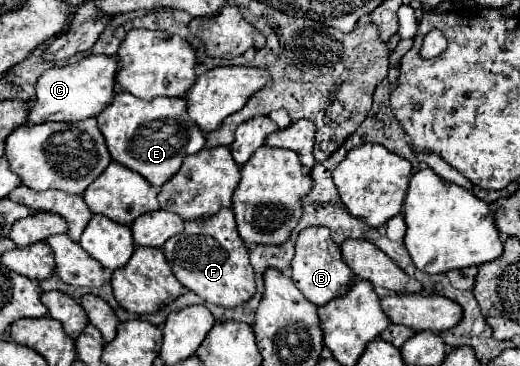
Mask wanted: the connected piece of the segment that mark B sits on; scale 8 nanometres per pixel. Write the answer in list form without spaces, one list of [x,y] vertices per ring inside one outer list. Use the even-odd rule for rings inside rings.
[[[307,227],[299,233],[295,245],[295,257],[291,261],[291,279],[295,287],[317,307],[327,305],[333,297],[341,297],[355,281],[353,269],[343,261],[339,245],[331,239],[331,231],[325,227]]]

